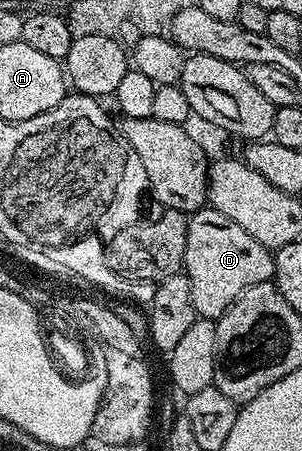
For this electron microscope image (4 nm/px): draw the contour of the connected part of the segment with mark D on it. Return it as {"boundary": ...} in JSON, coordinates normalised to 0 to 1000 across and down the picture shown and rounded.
{"boundary":[[[682,455],[623,479],[619,552],[606,608],[632,632],[632,676],[669,707],[728,707],[735,694],[831,632],[884,627],[904,619],[907,559],[858,543],[818,508],[778,499],[765,481],[709,468]]]}

